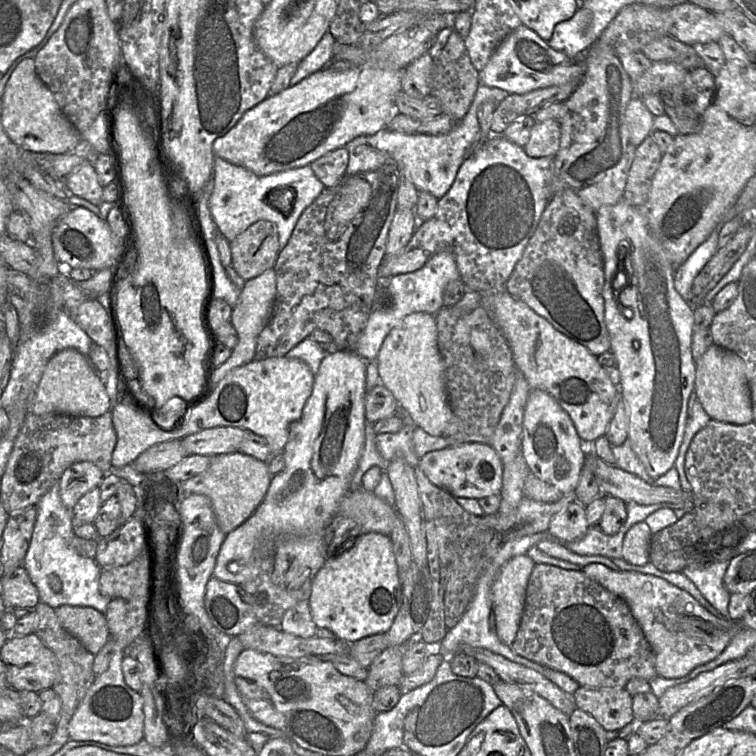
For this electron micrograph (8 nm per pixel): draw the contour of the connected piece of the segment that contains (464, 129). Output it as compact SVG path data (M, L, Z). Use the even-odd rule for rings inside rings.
M479 83L474 100L466 116L448 133L443 135L404 134L386 127L372 135L362 135L346 144L349 161L347 176L376 170L387 160L396 161L400 173L405 175L419 192L429 192L438 200L451 188L460 167L479 134L478 109L486 101L502 102L510 94L498 88Z

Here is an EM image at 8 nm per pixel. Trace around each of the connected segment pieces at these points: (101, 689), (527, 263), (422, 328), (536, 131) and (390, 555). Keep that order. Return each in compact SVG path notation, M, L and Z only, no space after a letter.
M125 649L116 650L107 670L95 677L69 724L70 740L97 741L111 746L130 746L144 739L144 711L140 692L131 689L124 680L122 660Z
M560 190L544 210L505 290L598 358L611 348L604 316L604 281L595 211L573 190Z
M412 313L388 333L377 357L381 384L392 392L415 427L432 436L442 436L451 417L437 334L435 315Z
M536 121L523 149L528 156L533 158L554 157L560 147L560 140L561 126L558 121Z
M362 533L328 557L313 578L308 600L317 627L331 630L337 639L352 643L366 636L386 633L397 615L401 597L399 570L390 537Z

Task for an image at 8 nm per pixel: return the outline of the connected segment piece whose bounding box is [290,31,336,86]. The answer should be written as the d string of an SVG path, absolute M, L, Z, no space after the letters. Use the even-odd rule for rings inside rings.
M327 31L314 49L298 63L296 73L290 81L290 86L298 84L309 75L324 68L333 57L333 47L336 39Z

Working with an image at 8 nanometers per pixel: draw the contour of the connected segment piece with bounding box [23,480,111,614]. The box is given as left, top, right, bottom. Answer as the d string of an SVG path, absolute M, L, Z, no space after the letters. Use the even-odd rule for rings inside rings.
M59 480L40 498L35 507L37 516L23 567L37 588L40 601L51 606L56 606L53 603L68 602L71 606L91 607L105 614L111 599L103 596L99 591L102 569L94 559L79 555L69 546L69 540L74 535L71 525L72 512L61 501ZM50 574L59 577L62 584L61 594L57 594L50 588L47 580Z

